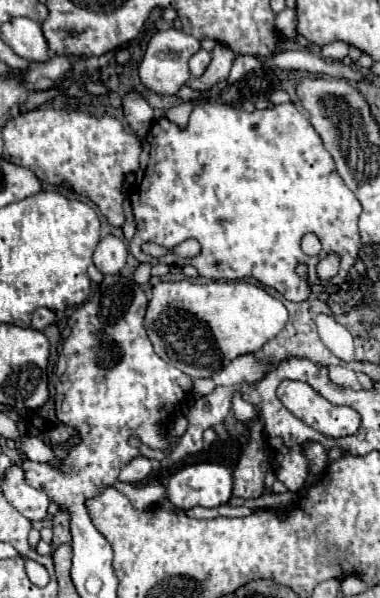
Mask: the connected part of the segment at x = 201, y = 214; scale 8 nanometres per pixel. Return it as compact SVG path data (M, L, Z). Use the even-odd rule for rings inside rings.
M209 101L193 107L185 129L167 119L155 119L143 141L141 167L131 187L131 205L137 219L131 251L139 263L157 265L163 261L179 267L193 265L199 275L207 279L257 279L265 287L283 293L289 301L305 301L309 297L309 283L321 283L315 271L317 263L331 253L341 259L339 273L333 277L333 285L341 285L355 263L361 245L357 229L361 203L335 171L333 157L309 123L309 117L293 103L247 113L227 103ZM305 233L315 233L319 237L323 249L317 257L309 257L301 251L299 243ZM187 239L197 239L201 243L201 253L193 259L181 259L177 255L151 257L141 249L147 241L173 249ZM301 261L309 267L307 281L295 273L295 267Z

